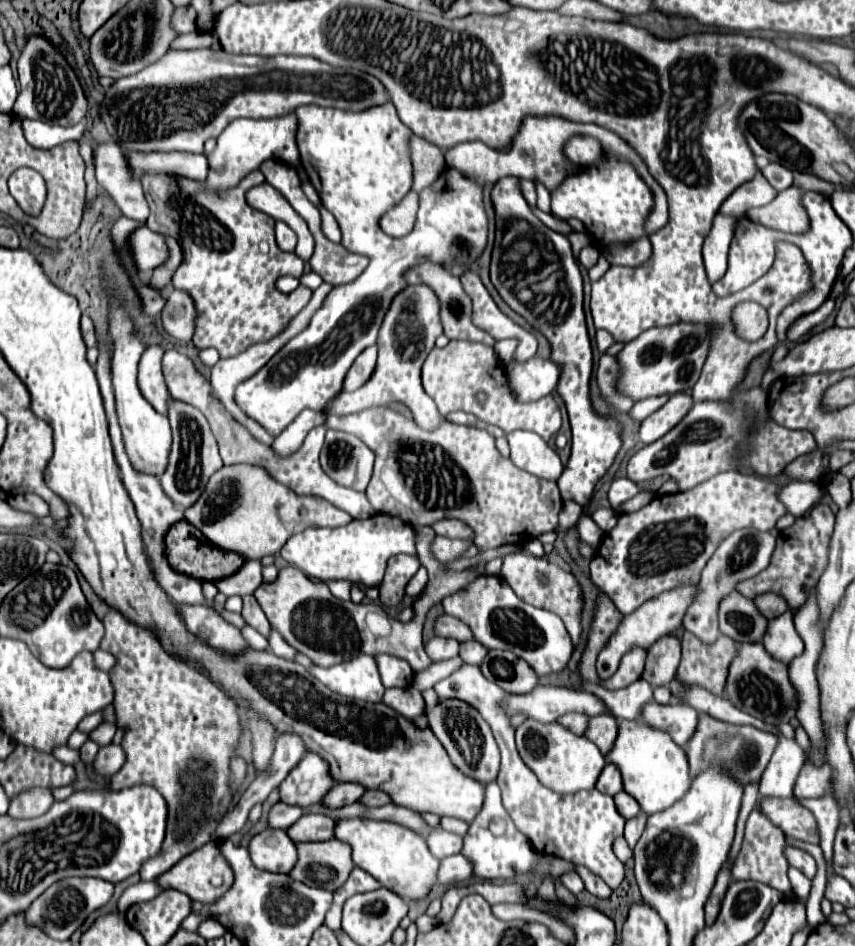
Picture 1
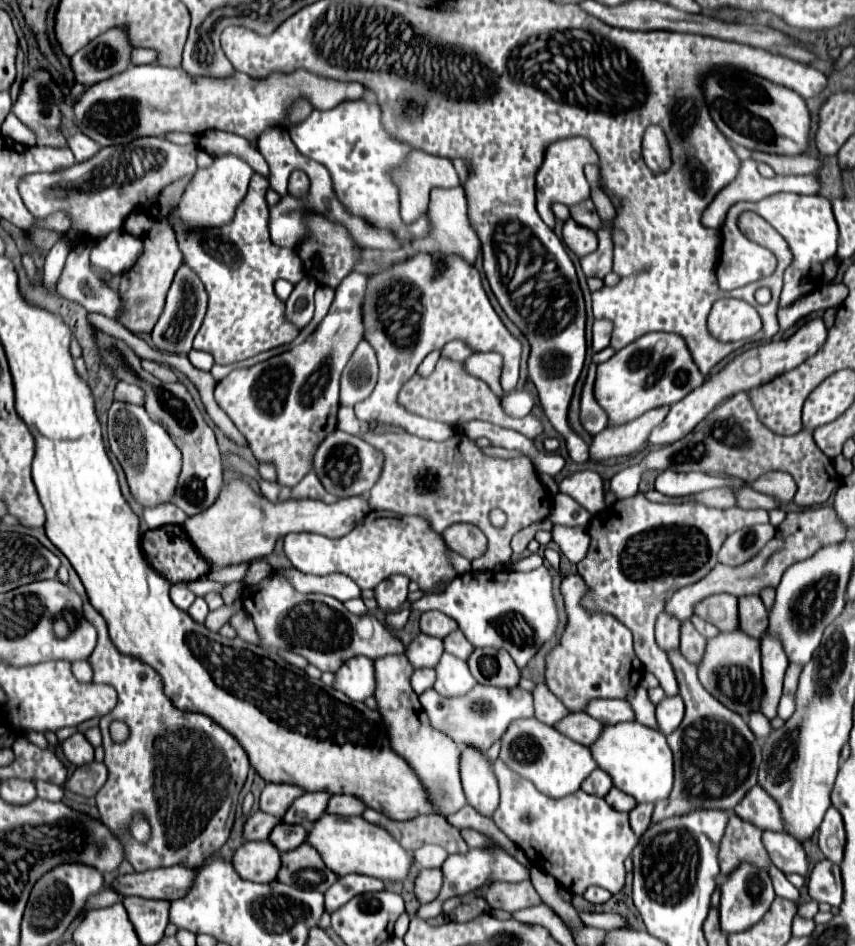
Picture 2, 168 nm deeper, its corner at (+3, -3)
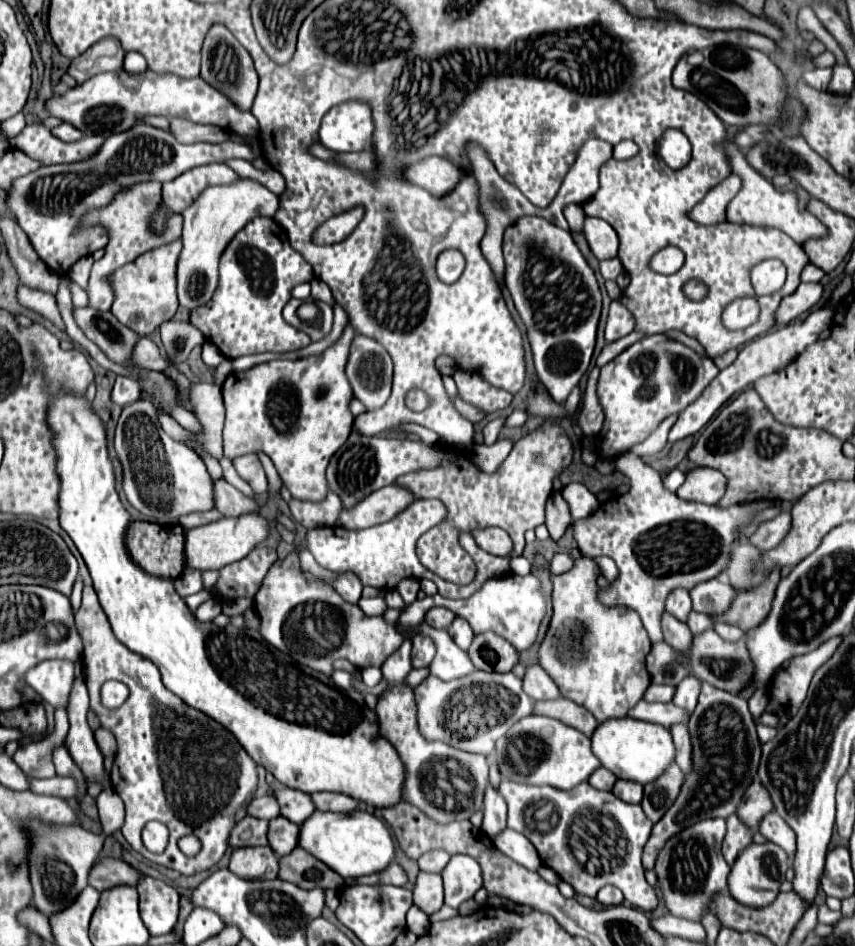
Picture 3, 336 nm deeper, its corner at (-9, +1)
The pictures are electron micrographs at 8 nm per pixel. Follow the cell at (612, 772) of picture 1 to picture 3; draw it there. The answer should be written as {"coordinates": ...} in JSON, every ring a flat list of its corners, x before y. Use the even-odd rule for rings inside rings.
{"coordinates":[[599,768,599,770,595,770,593,774,591,774,591,778,589,778,589,784,593,786,593,788,597,788,597,790,611,790,613,788,613,784,615,784,615,774,613,772,609,772,607,768]]}

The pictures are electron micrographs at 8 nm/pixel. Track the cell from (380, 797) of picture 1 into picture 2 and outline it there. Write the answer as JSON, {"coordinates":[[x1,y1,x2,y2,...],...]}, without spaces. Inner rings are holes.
{"coordinates":[[343,794,343,796,333,796,329,802,327,812,329,814,341,814,341,816,361,816,363,810,367,806,361,802,361,798,355,798,351,794]]}

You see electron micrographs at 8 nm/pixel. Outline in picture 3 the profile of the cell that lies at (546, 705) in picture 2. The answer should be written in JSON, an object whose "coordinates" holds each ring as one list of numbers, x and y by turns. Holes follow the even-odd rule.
{"coordinates":[[531,664,525,668,523,690,527,690,527,696,531,696,533,700,553,700,561,696,555,682,539,664]]}

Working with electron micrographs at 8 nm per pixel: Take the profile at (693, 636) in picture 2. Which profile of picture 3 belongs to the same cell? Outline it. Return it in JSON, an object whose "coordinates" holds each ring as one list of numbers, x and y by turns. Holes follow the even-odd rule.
{"coordinates":[[691,612,687,616,687,626,691,628,693,634,699,634,711,626,711,618,707,614,701,614,701,612]]}

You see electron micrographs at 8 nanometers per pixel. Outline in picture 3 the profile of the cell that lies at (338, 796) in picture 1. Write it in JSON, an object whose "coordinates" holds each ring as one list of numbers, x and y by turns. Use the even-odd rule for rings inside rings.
{"coordinates":[[279,788,273,792,273,796,279,798,279,810,281,810,279,814,293,824,303,824,315,812,315,806,313,806,309,794,305,794,301,790]]}

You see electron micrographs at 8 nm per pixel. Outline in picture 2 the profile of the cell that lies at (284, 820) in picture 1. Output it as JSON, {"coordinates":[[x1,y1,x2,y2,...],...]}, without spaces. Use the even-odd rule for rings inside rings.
{"coordinates":[[255,812,255,814,247,820,247,824,245,824,245,828,243,828,243,836,245,836,245,840,267,840,269,834,271,834,271,830,273,830,277,824,281,824,281,822,283,822,283,818,275,818,273,814]]}

